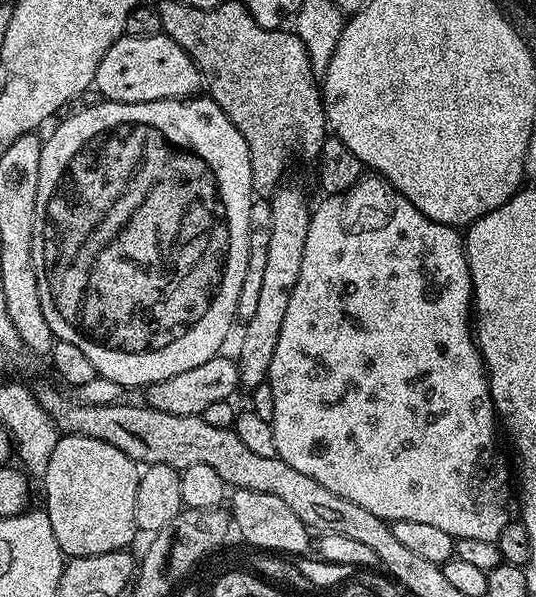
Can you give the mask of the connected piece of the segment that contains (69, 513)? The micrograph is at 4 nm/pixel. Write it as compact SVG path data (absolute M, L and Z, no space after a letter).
M59 435L56 450L51 454L40 484L46 491L44 510L48 514L48 522L52 522L52 534L56 534L56 542L60 542L63 557L108 554L131 547L129 544L136 537L136 486L139 475L140 465L128 458L124 450L116 450L116 446L110 446L100 438Z

